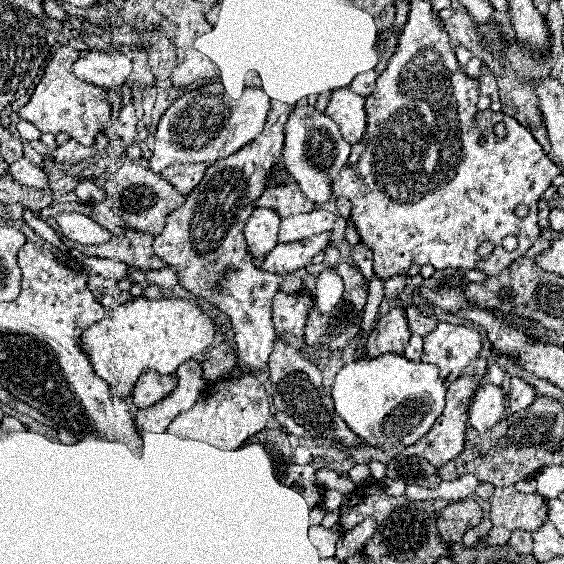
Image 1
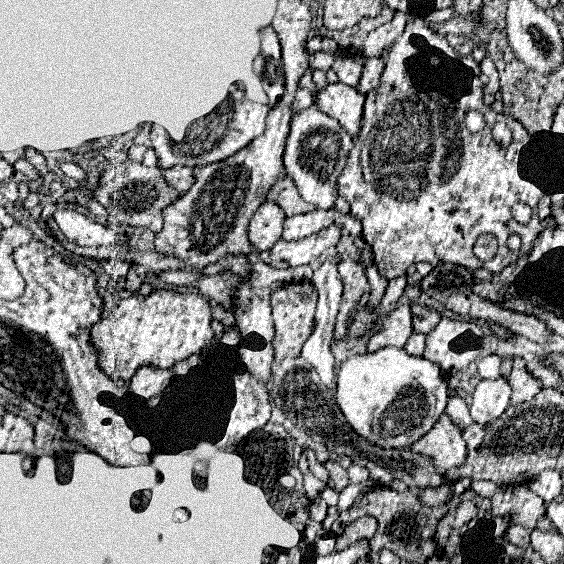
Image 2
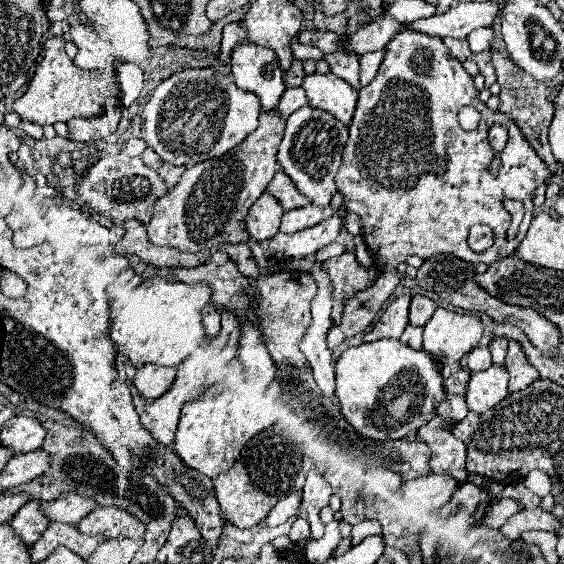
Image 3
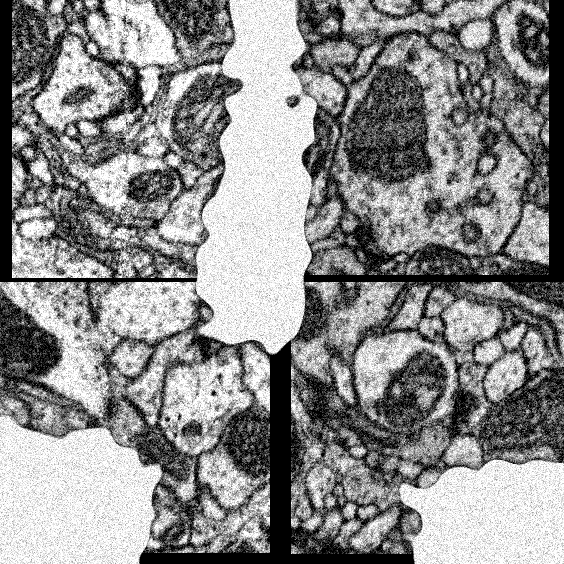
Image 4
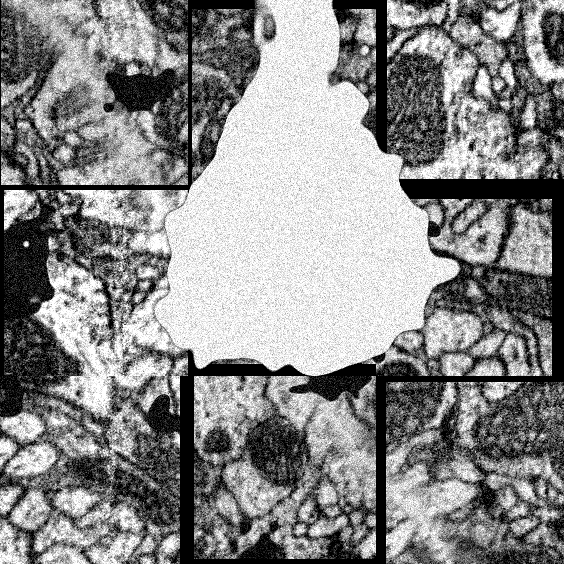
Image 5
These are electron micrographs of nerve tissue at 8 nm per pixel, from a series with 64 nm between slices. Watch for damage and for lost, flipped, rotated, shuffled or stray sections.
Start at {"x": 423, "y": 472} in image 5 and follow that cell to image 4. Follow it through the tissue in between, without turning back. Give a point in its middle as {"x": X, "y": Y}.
{"x": 409, "y": 470}

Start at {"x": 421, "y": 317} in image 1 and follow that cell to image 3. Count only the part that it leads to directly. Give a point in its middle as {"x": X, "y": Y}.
{"x": 422, "y": 308}

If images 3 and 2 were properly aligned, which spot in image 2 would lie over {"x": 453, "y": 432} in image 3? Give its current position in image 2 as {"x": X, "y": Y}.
{"x": 459, "y": 436}

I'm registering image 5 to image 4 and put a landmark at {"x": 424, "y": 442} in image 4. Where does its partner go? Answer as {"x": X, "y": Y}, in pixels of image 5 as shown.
{"x": 419, "y": 450}

